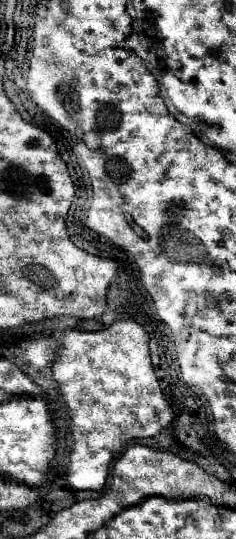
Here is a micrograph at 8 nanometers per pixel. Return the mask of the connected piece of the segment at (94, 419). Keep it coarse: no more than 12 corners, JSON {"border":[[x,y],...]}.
{"border":[[134,319],[68,329],[52,367],[72,489],[174,419]]}

